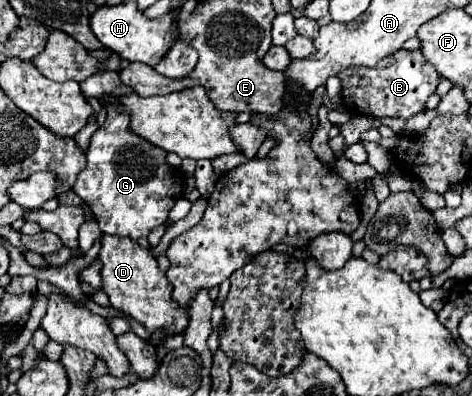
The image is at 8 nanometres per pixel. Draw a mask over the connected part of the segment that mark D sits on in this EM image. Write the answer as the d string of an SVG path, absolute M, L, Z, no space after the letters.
M103 235L101 251L99 251L97 259L101 263L103 291L107 293L109 301L115 309L129 313L149 333L163 327L163 329L167 329L167 335L173 335L187 327L187 309L179 307L171 299L171 283L169 283L167 275L159 271L157 261L149 253L149 249L139 247L139 243L129 237Z

